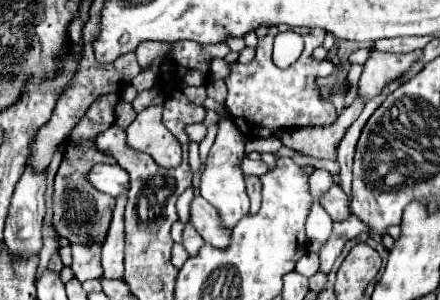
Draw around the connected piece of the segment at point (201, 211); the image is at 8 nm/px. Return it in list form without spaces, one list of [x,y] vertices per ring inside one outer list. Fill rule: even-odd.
[[[197,196],[191,204],[191,224],[203,236],[203,240],[219,250],[229,248],[231,232],[223,230],[219,212],[201,196]]]

